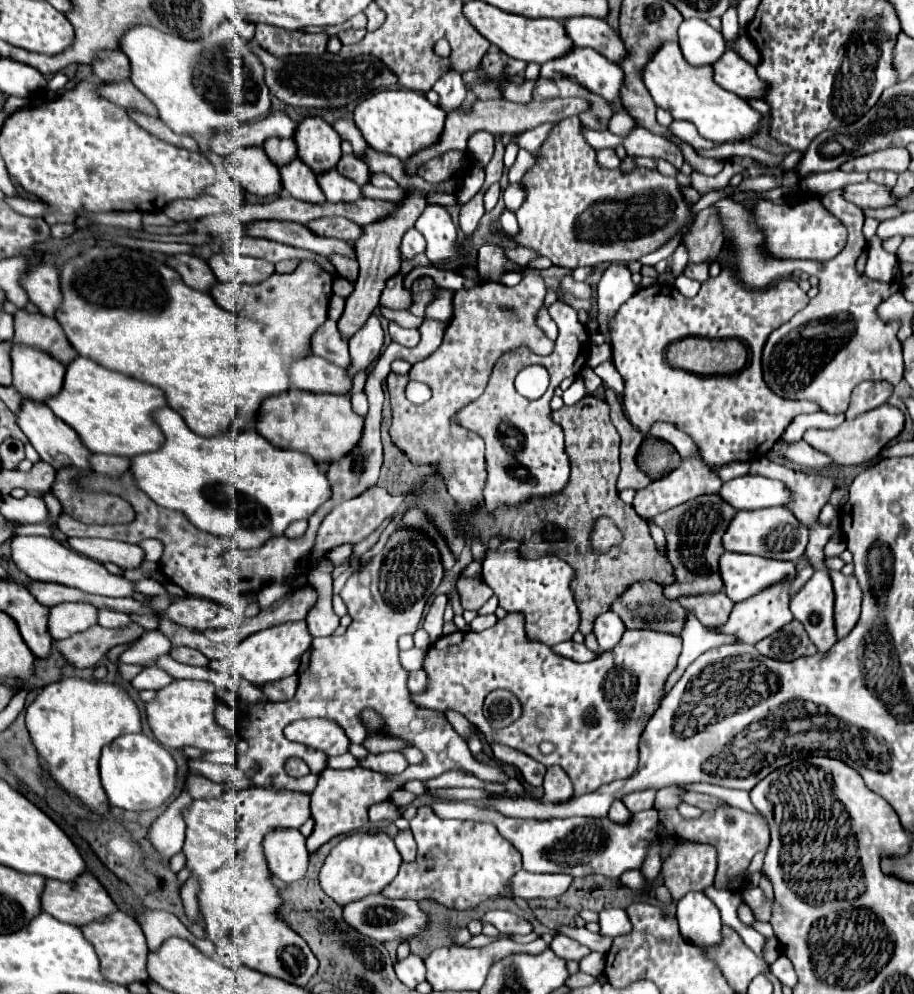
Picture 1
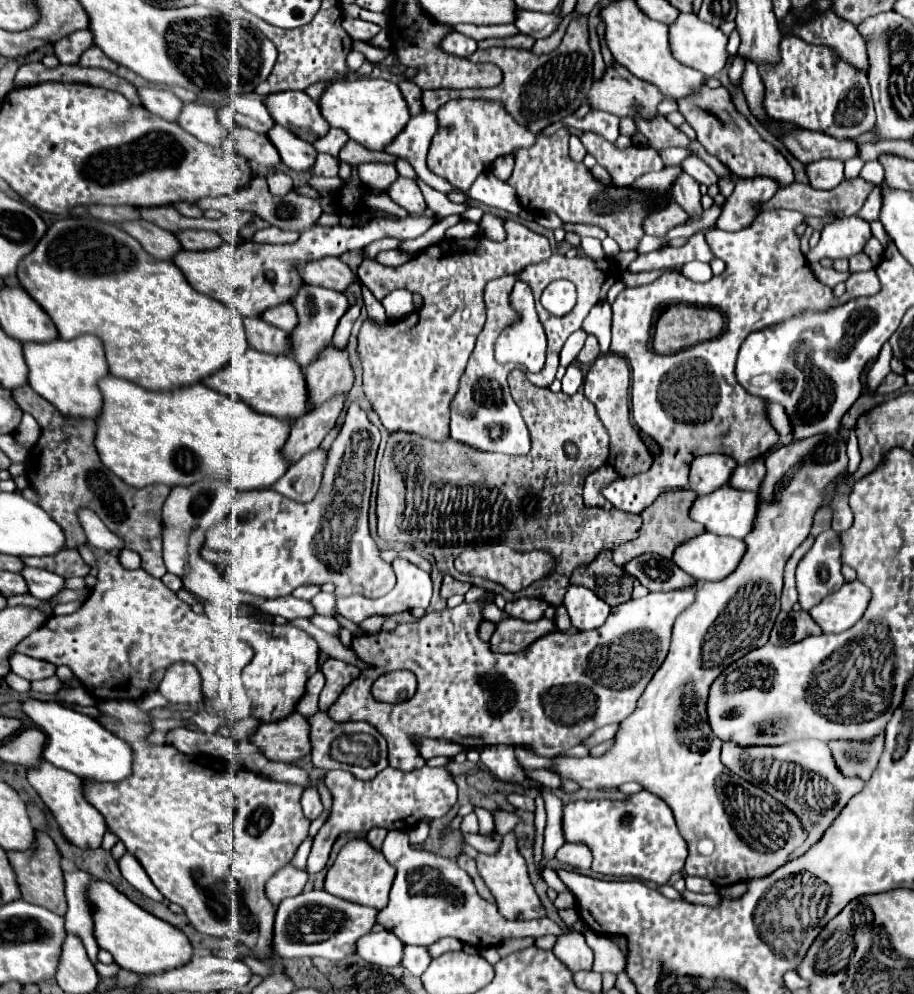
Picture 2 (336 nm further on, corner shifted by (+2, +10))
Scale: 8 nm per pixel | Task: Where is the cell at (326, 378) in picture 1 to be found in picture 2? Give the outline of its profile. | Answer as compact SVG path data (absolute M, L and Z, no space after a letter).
M244 317L244 331L248 347L264 353L288 353L288 333L268 325L260 317Z

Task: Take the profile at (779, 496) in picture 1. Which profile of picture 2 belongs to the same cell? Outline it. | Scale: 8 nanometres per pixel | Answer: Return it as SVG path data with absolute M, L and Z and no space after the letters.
M722 453L698 455L690 463L688 487L698 495L714 493L716 489L730 483L734 469L736 469L736 463L728 455L722 455Z

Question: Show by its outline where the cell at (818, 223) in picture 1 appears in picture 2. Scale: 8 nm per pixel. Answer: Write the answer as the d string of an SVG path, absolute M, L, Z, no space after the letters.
M860 217L834 219L832 223L824 225L818 245L812 247L806 257L810 263L818 263L824 257L830 259L852 257L864 249L870 237L872 231L866 221L860 221Z

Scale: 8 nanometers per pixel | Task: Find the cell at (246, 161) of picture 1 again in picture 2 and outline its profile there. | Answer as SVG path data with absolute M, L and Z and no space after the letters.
M184 103L178 125L212 147L220 147L226 137L226 131L220 129L220 123L216 121L216 109L208 103Z

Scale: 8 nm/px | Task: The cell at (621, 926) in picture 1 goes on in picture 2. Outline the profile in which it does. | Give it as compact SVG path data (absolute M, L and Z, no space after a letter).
M552 861L544 863L544 869L542 869L542 877L544 877L544 881L548 883L548 887L556 889L558 893L560 893L560 891L568 891L568 887L558 879L558 875L556 875L556 871L554 871L552 867L556 867L556 863L552 863Z

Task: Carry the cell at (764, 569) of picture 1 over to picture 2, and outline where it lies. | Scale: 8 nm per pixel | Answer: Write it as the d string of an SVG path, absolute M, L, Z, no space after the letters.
M702 533L676 547L676 565L696 581L720 581L740 563L744 541Z

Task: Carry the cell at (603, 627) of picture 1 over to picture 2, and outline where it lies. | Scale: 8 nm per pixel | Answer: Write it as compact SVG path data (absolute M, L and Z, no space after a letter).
M570 585L566 591L564 607L568 609L568 615L572 619L572 625L578 631L590 631L600 625L610 615L610 605L604 603L594 591L578 585Z

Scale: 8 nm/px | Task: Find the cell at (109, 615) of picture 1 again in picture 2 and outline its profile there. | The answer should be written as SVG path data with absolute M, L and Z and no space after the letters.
M24 567L22 569L22 577L28 583L28 589L34 597L38 599L52 599L62 587L64 587L64 579L56 573L50 573L46 569L36 569L36 567Z

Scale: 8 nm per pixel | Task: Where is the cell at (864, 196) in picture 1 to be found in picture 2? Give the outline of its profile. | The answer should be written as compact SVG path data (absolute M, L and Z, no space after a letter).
M820 159L806 165L810 185L816 189L832 189L844 181L844 163L840 159Z

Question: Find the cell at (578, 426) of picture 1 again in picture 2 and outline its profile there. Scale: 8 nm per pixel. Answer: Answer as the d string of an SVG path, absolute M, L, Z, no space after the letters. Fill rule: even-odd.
M514 369L510 375L508 375L508 383L510 383L510 391L512 391L512 397L514 401L518 403L518 407L522 409L522 417L528 421L528 429L530 429L530 441L532 441L532 449L526 453L526 455L504 455L504 453L488 453L488 451L480 451L480 449L474 449L466 443L458 443L454 441L452 437L446 437L444 441L428 441L426 437L422 435L416 435L416 433L402 433L402 431L396 431L390 435L388 439L388 445L386 445L386 451L384 451L384 457L382 457L382 463L380 463L380 485L378 485L378 505L376 505L376 519L378 519L378 537L388 541L388 543L406 543L410 547L416 547L416 549L424 549L426 553L430 553L436 561L436 567L440 573L450 573L452 575L452 559L456 559L456 553L462 553L466 547L472 547L472 545L482 545L482 543L506 543L508 547L516 549L516 551L548 551L556 565L560 567L560 571L552 571L548 573L546 577L542 577L540 581L528 585L526 589L518 591L518 593L510 593L506 591L502 585L496 585L496 583L484 583L484 579L480 579L482 583L478 587L484 587L484 589L490 589L494 591L496 595L502 595L506 601L514 601L516 597L538 597L538 599L544 599L546 603L554 605L554 607L560 607L564 603L564 593L566 593L566 587L570 585L570 575L572 571L582 565L582 563L588 563L592 561L592 557L596 557L596 553L600 553L600 549L612 549L614 545L620 545L624 541L632 541L638 537L640 533L640 517L638 515L630 515L630 513L624 513L624 511L616 511L616 509L610 509L610 511L604 511L604 509L588 509L584 503L582 503L582 485L584 485L584 479L588 477L588 473L596 471L598 467L602 467L608 459L608 433L604 429L604 425L600 425L600 419L596 417L596 407L582 395L582 393L576 393L576 395L566 395L566 393L552 393L550 389L540 389L536 385L532 385L526 375L520 371L520 369ZM566 443L572 443L576 447L576 455L570 457L568 453L564 453L564 445Z

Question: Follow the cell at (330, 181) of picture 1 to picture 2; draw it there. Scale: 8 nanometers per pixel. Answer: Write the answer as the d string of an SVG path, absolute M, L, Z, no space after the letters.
M274 125L266 135L272 141L272 145L278 149L282 163L286 163L290 169L294 171L312 169L312 161L316 161L318 153L308 141L296 137L292 131L280 125Z

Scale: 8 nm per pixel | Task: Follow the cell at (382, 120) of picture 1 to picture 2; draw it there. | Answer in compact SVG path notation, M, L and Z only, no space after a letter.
M358 77L352 81L348 79L332 81L324 89L318 105L320 105L324 119L330 123L330 127L346 131L352 141L372 151L382 151L388 143L392 143L392 139L406 127L410 119L408 105L398 85L384 81L384 79Z

